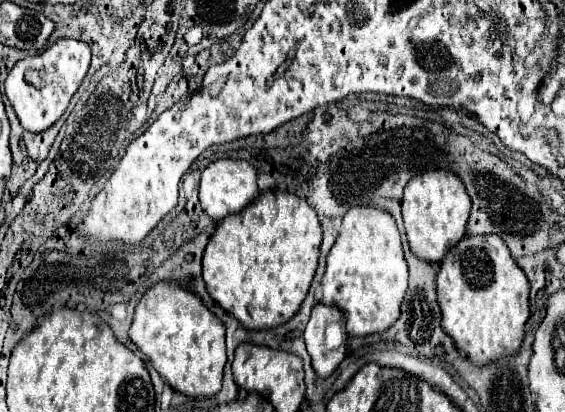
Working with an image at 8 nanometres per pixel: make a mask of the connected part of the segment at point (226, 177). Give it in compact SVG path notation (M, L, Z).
M218 159L210 163L200 179L200 203L202 209L214 219L220 221L226 215L232 215L236 211L242 211L248 203L252 203L258 195L260 189L256 185L258 171L252 163L248 161L236 161L236 159Z

